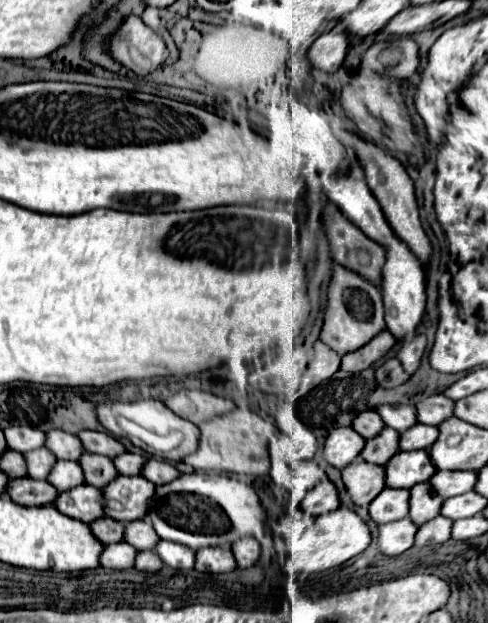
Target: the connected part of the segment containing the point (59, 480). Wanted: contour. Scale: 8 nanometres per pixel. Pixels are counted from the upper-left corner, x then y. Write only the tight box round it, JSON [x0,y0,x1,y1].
[48,460,84,492]

